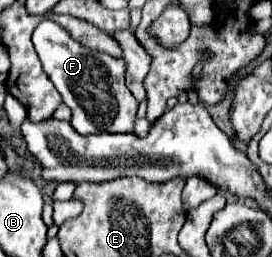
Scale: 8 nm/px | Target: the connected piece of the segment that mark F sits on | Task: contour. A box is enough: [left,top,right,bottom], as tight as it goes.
[34,19,138,135]

